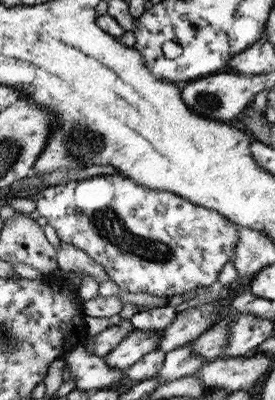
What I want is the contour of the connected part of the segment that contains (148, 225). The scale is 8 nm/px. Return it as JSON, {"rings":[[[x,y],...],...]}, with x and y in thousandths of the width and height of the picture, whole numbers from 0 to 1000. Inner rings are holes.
{"rings":[[[345,438],[291,453],[251,453],[222,463],[175,465],[102,490],[127,508],[131,535],[164,548],[164,560],[178,560],[196,570],[218,603],[298,625],[324,645],[364,660],[378,683],[436,725],[458,725],[458,730],[535,730],[549,740],[585,740],[615,753],[625,753],[629,745],[647,748],[647,740],[691,740],[702,730],[731,728],[775,710],[789,700],[811,663],[844,645],[844,630],[865,598],[862,570],[811,545],[811,538],[796,538],[785,525],[753,525],[738,515],[709,515],[698,505],[611,475],[527,470],[440,438]]]}

